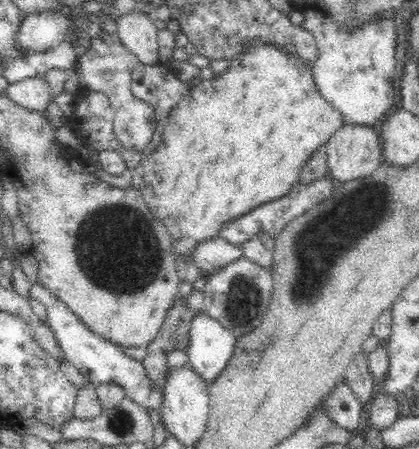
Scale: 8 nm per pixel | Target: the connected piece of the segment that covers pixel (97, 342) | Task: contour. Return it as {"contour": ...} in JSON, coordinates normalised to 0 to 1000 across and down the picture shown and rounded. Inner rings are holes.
{"contour":[[[88,628],[76,635],[72,661],[105,677],[112,690],[112,717],[119,739],[129,744],[138,773],[153,782],[150,802],[160,802],[167,811],[177,813],[200,844],[229,860],[243,853],[279,855],[296,866],[301,884],[320,891],[320,895],[344,906],[344,911],[358,913],[368,909],[382,913],[389,900],[389,878],[363,862],[363,853],[358,853],[358,844],[348,835],[339,806],[310,795],[296,782],[296,773],[270,766],[270,762],[251,757],[251,753],[220,739],[200,717],[165,690],[153,673],[95,630]]]}

